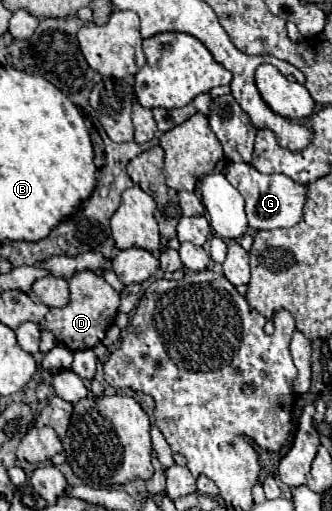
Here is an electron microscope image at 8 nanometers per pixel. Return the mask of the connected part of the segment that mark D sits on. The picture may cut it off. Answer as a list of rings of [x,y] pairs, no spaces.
[[[79,272],[69,280],[69,304],[63,308],[49,308],[47,316],[39,322],[39,328],[49,330],[55,340],[63,342],[63,346],[71,352],[87,350],[97,346],[105,338],[105,332],[115,322],[117,308],[117,290],[113,290],[101,276],[95,276],[93,272]]]

